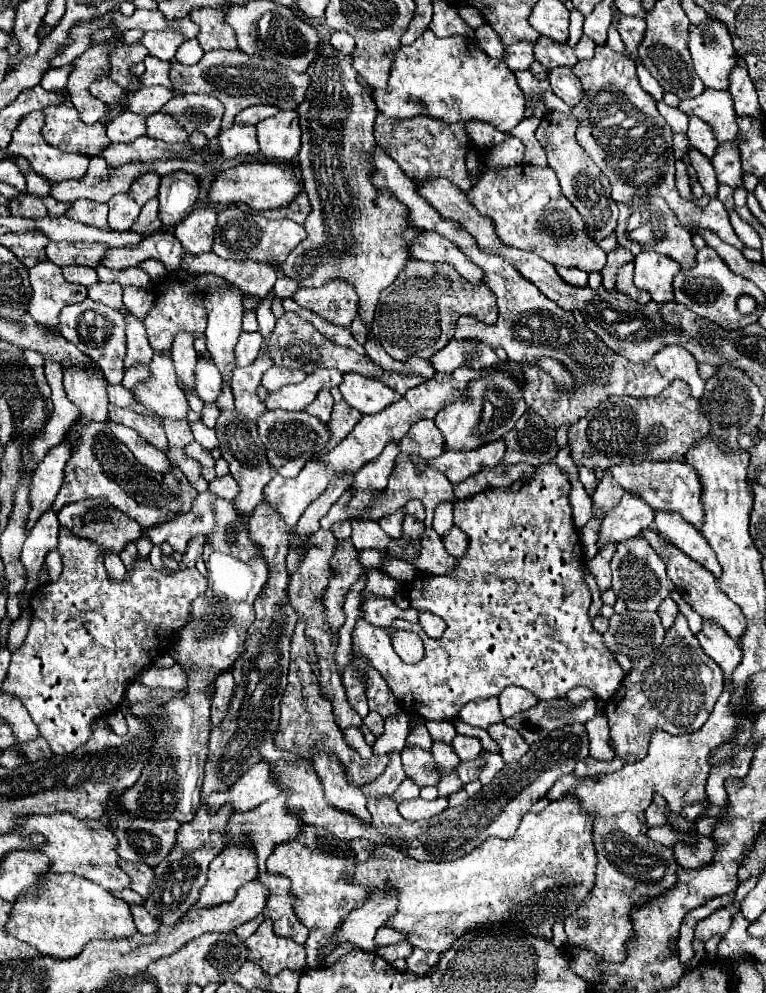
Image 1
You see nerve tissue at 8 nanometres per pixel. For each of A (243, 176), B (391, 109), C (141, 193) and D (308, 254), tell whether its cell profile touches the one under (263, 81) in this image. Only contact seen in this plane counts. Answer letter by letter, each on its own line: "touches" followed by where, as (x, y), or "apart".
A: apart
B: apart
C: apart
D: touches (306, 90)

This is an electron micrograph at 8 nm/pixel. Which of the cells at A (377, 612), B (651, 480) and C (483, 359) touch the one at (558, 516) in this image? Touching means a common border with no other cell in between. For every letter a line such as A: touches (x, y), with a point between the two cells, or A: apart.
A: touches (374, 624)
B: apart
C: apart

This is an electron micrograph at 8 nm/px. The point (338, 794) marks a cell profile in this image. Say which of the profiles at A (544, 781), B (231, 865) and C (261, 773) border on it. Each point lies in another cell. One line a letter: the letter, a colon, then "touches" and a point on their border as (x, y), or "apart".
A: touches (369, 812)
B: apart
C: apart

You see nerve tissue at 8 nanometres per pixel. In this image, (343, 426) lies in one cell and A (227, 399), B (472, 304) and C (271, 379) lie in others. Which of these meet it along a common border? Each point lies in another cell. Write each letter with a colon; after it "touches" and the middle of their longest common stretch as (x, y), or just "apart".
A: apart
B: apart
C: apart

